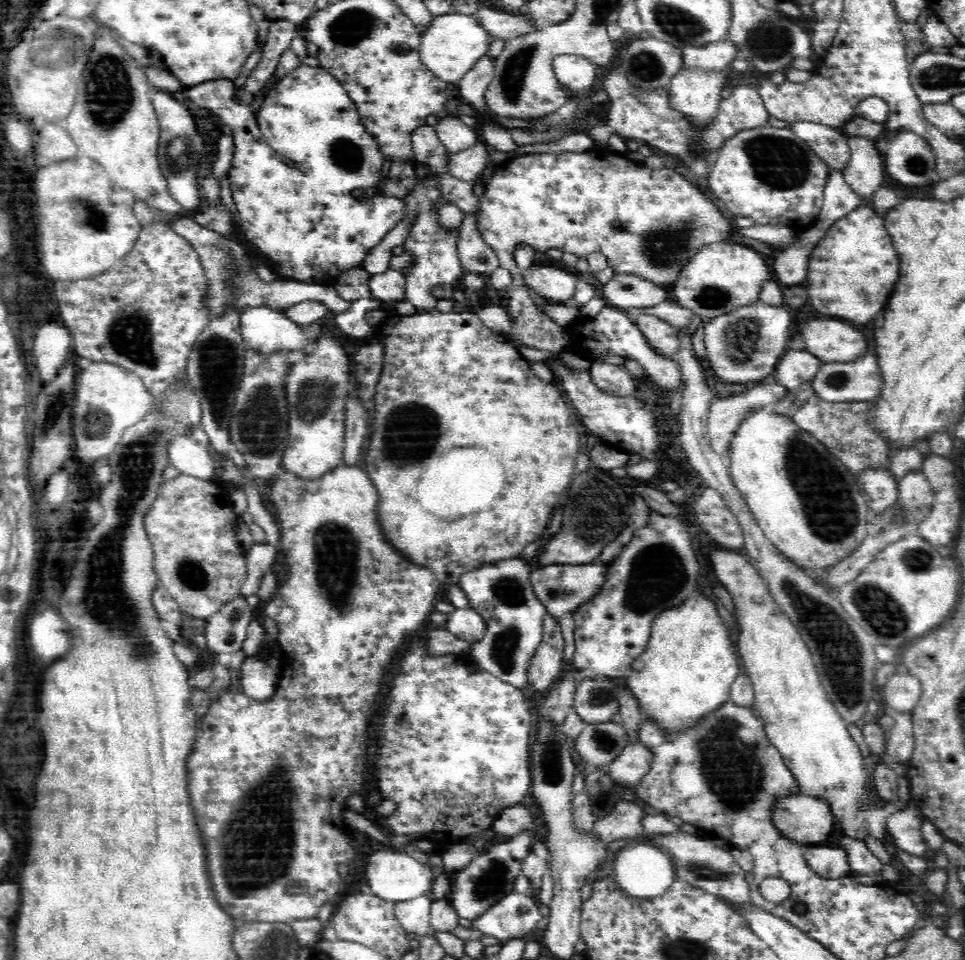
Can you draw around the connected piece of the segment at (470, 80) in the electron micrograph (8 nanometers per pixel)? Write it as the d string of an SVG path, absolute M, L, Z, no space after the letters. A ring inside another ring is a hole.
M484 53L476 59L476 62L466 71L459 81L462 100L477 110L485 110L484 94L494 79L496 68L496 56Z

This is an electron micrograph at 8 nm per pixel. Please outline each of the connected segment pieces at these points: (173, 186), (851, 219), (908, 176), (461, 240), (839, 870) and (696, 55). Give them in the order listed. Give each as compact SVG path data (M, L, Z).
M160 92L150 95L151 104L159 122L159 148L158 157L160 157L162 171L166 175L166 181L170 187L170 193L184 208L186 213L194 213L200 199L198 197L198 186L196 178L198 176L199 158L209 149L207 143L198 133L198 124L196 116L184 102L180 102L172 92Z
M860 207L856 210L850 212L846 216L839 218L826 230L826 234L819 236L814 243L811 243L810 246L806 246L807 249L807 273L803 286L808 292L808 302L812 308L816 308L818 312L822 312L824 316L830 314L830 316L836 316L836 318L844 318L846 322L852 322L852 324L864 324L864 322L870 322L870 324L875 324L875 321L878 319L880 310L886 304L887 298L893 289L893 284L898 278L898 269L899 269L899 260L898 255L896 254L894 248L894 241L889 234L888 228L886 227L886 221L873 209L869 207Z
M910 132L890 138L882 157L885 173L892 182L904 188L924 188L944 179L936 170L936 155L925 140Z
M476 211L464 213L456 236L458 262L465 272L491 275L500 266L497 256L479 238L475 230Z
M826 845L803 847L808 868L824 880L840 880L853 871L850 855L844 847Z
M726 36L702 46L688 46L683 51L684 65L704 67L704 69L722 69L728 67L742 54L742 47Z

